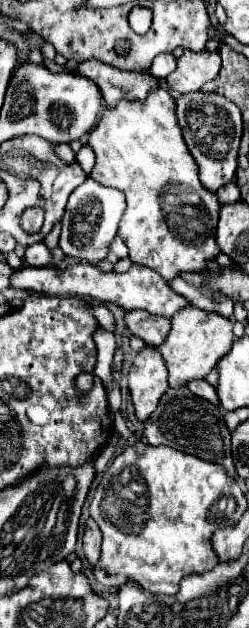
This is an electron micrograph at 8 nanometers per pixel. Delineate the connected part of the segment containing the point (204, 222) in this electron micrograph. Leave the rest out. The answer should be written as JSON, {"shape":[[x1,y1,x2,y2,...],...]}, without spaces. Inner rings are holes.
{"shape":[[162,88,150,90,146,100,122,98,116,108,104,106,100,120,92,126,86,142,86,146,90,146,96,154,96,164,90,176,102,186,112,186,126,194,126,210,120,220,118,234,130,250,128,258,140,266,156,270,166,280,172,280,184,272,202,270,206,268,206,260,220,254,214,242,220,202,216,202,216,194,208,194,204,186,200,186,196,162,188,154,174,110,174,98]]}

